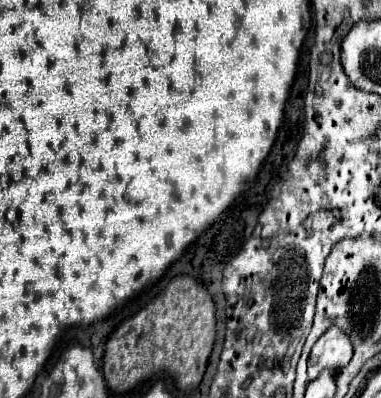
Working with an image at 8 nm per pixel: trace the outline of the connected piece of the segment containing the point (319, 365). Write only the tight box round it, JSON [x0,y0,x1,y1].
[308,328,352,380]

